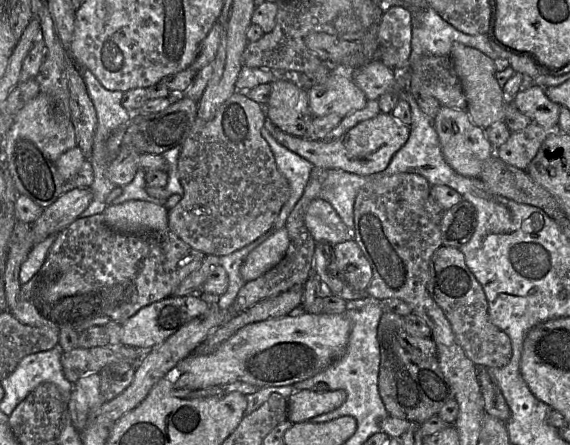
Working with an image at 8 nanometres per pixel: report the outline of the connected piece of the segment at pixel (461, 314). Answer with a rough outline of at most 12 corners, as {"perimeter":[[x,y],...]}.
{"perimeter":[[441,245],[428,292],[476,367],[509,363],[484,290],[460,249]]}

